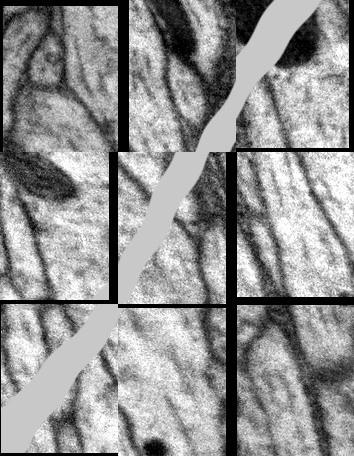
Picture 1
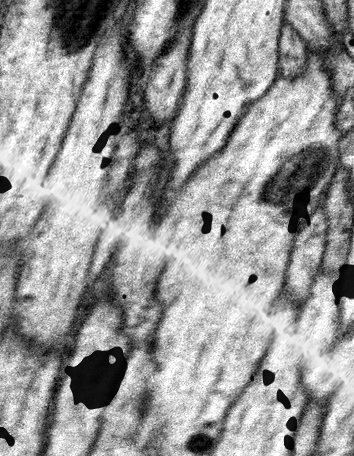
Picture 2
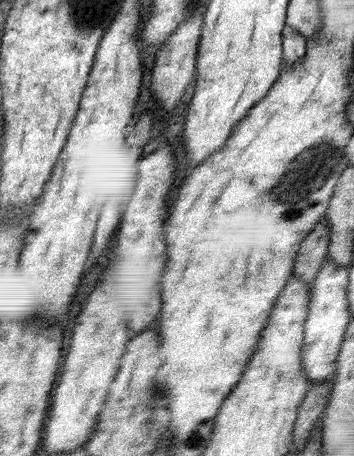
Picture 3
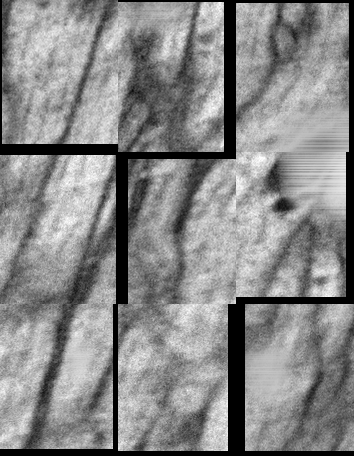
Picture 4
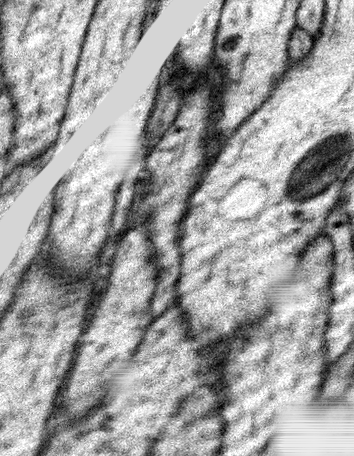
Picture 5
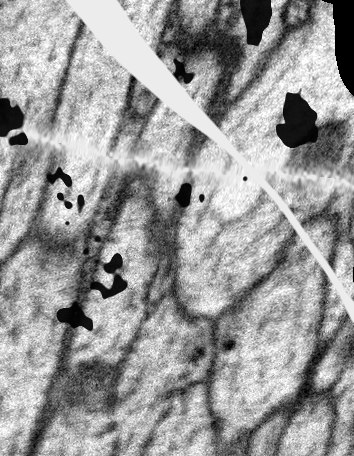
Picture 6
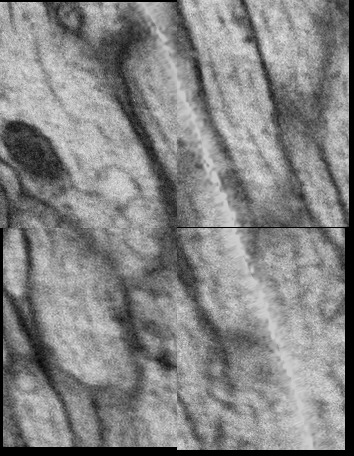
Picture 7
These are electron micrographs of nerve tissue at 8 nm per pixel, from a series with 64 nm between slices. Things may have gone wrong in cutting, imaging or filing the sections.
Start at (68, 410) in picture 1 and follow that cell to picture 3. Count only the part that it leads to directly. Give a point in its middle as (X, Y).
(329, 321)

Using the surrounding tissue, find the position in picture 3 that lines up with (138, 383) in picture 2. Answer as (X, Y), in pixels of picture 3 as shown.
(134, 380)

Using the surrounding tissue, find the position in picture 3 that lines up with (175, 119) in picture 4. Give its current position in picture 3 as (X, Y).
(188, 117)

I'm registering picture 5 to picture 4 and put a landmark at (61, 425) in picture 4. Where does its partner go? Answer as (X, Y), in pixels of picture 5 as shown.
(69, 436)

